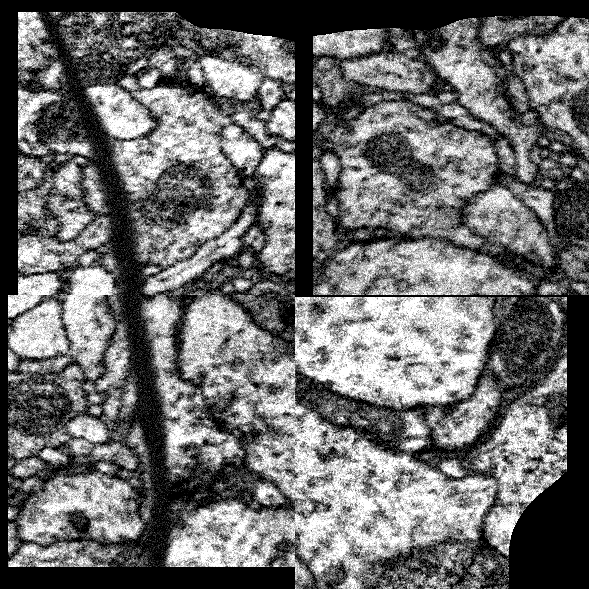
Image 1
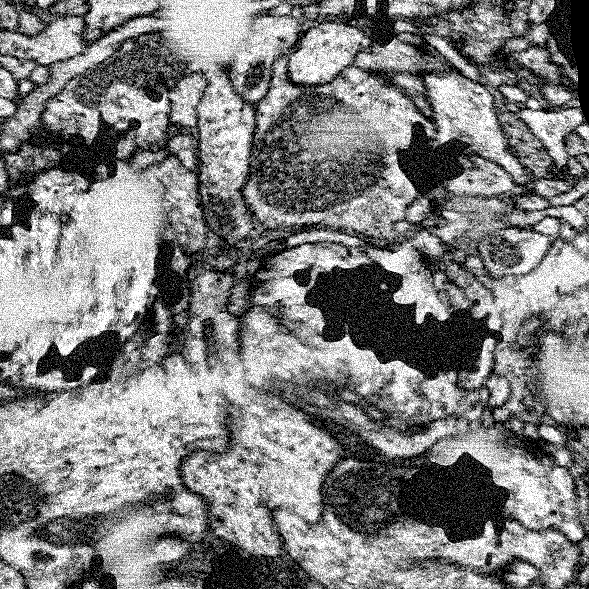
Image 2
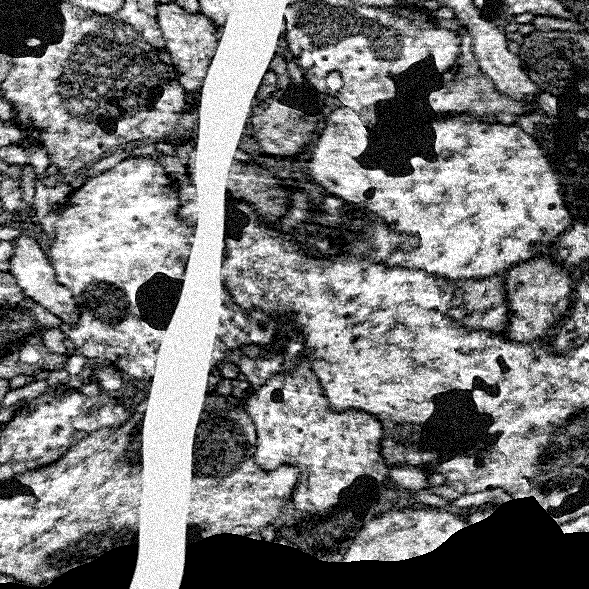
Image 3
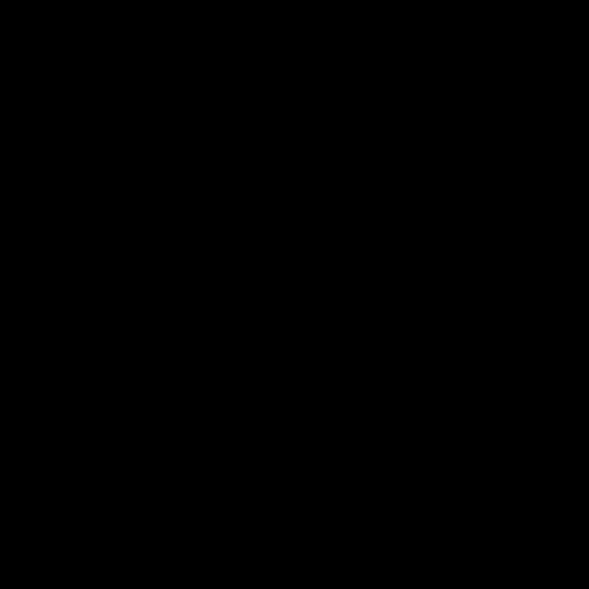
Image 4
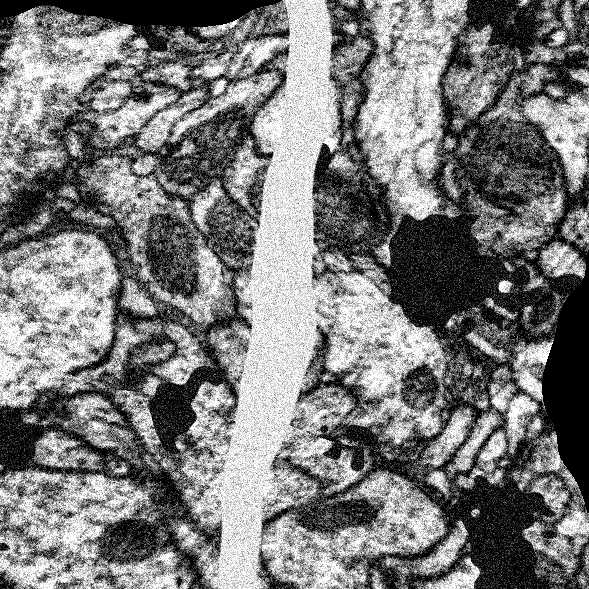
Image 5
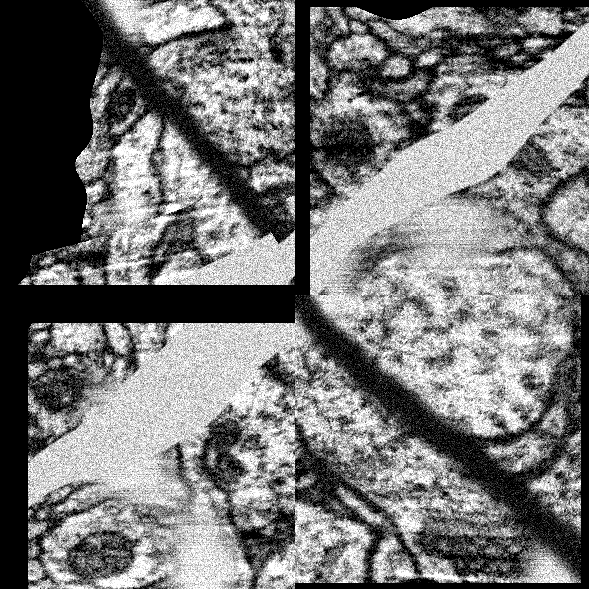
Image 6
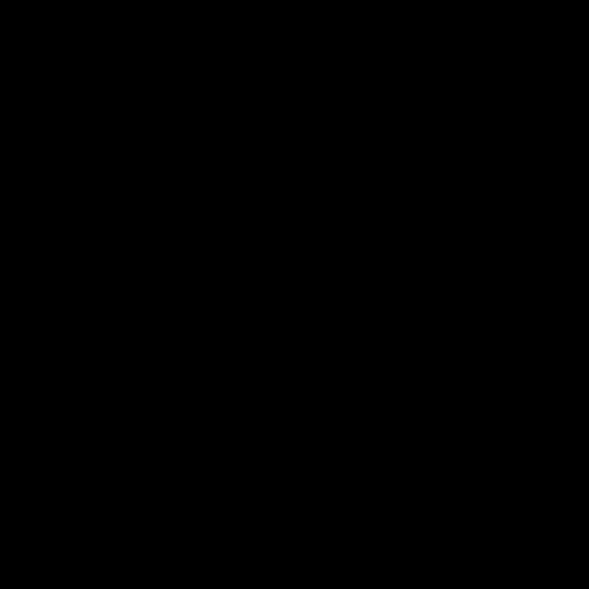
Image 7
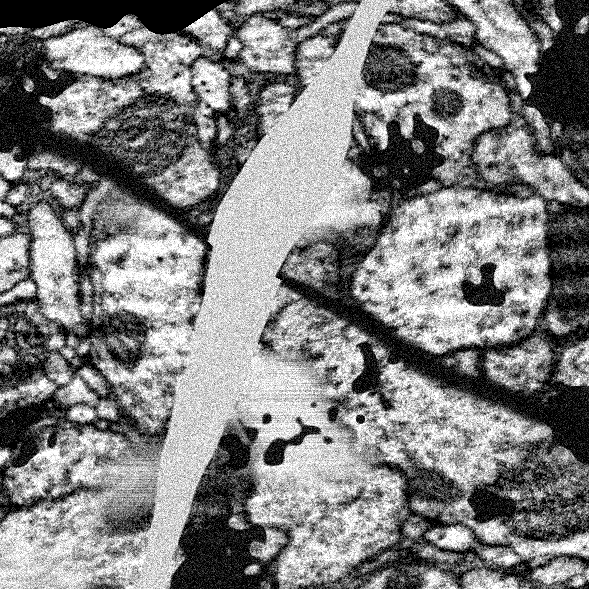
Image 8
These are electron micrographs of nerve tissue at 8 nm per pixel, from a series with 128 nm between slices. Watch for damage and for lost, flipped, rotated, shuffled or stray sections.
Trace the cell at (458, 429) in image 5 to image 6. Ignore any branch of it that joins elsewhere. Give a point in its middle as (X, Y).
(135, 196)

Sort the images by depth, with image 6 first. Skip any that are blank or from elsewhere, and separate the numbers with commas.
6, 1, 8, 3, 2, 5

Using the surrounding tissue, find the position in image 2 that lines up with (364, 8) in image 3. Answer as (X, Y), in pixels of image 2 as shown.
(101, 61)

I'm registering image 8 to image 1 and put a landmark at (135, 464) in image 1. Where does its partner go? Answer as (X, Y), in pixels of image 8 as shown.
(105, 408)

